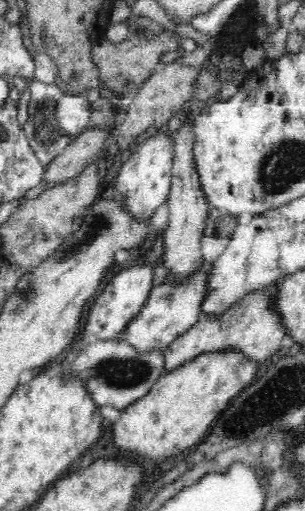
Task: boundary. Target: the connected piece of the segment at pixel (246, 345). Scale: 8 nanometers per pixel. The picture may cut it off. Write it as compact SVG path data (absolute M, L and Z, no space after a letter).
M278 281L273 284L252 289L243 294L237 301L225 308L219 314L202 314L197 323L183 335L176 337L167 347L165 353L166 371L193 359L196 355L206 351L220 350L229 346L239 346L247 357L262 363L271 357L281 347L281 341L287 337L287 326L283 324L283 316L277 310Z

